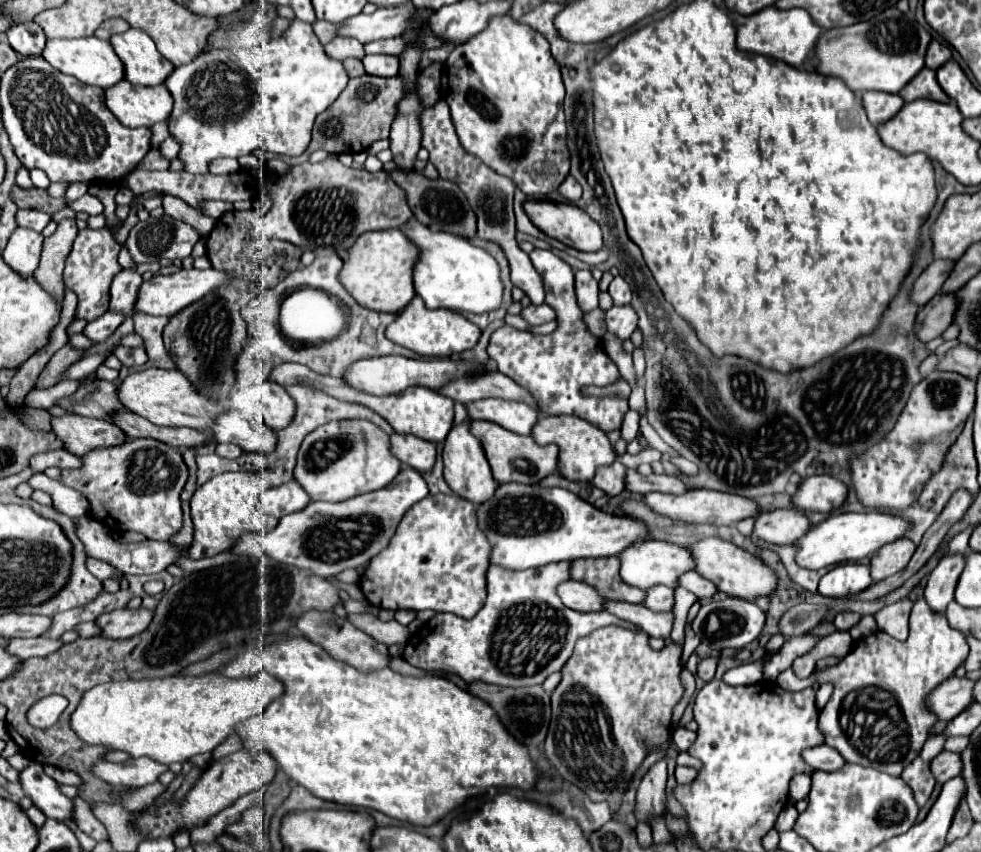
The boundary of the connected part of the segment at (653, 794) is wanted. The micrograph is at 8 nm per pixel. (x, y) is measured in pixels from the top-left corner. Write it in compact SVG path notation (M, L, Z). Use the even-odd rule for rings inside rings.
M657 760L649 772L641 778L637 788L637 820L649 820L649 814L665 812L665 782L667 782L667 762Z

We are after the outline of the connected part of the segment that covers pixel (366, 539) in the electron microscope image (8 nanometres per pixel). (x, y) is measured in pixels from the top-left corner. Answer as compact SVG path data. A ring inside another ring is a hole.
M403 464L401 474L397 474L389 486L343 502L311 502L301 512L283 516L279 524L261 538L257 532L245 532L229 552L257 560L271 558L299 570L309 570L321 578L331 578L347 568L365 566L373 556L385 550L403 514L427 494L429 490L423 476Z

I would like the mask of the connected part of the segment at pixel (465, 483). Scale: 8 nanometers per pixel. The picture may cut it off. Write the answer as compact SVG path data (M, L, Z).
M467 418L461 424L455 424L447 434L443 448L443 462L445 462L445 480L455 494L459 494L461 498L469 498L475 504L481 504L493 496L497 482L491 476L491 466L485 458L481 442L471 434L471 418Z

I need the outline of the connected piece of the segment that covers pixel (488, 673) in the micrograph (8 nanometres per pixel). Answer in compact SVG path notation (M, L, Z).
M557 562L557 564L545 564L539 568L527 568L521 572L513 570L501 570L497 566L489 566L487 570L487 600L483 608L471 618L459 618L455 614L437 614L429 622L425 622L417 632L411 634L411 640L405 644L403 658L421 670L445 670L461 676L465 682L481 680L481 682L493 682L501 686L535 686L543 684L543 680L559 672L561 666L569 660L573 646L579 638L591 634L593 630L609 624L619 624L625 628L633 628L629 622L621 622L617 616L609 612L575 612L567 608L555 588L561 580L569 578L569 564Z

